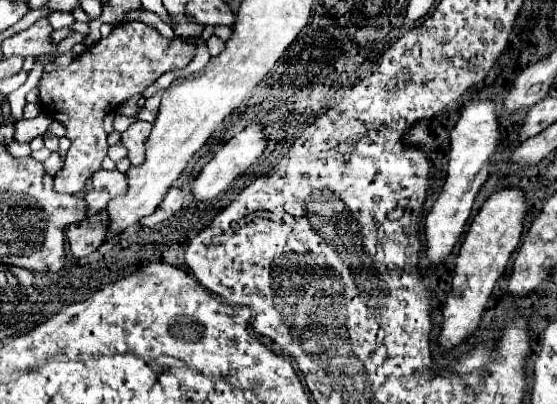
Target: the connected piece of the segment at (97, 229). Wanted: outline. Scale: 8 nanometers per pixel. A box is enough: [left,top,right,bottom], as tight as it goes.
[67,214,107,256]

